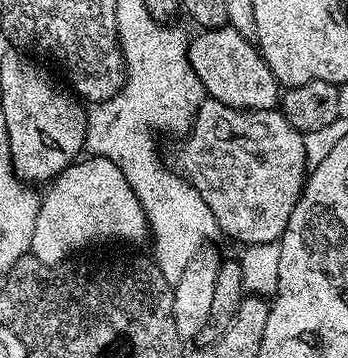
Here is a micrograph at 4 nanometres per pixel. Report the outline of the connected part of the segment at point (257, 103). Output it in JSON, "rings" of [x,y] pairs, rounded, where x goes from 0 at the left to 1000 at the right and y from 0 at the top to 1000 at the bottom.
{"rings":[[[661,70],[575,84],[563,109],[546,112],[537,137],[537,168],[549,176],[555,204],[566,204],[566,226],[578,226],[586,257],[603,274],[635,282],[670,304],[695,310],[787,310],[807,288],[807,246],[802,229],[784,215],[773,182],[756,168],[756,151],[741,128],[713,101],[681,92]]]}

